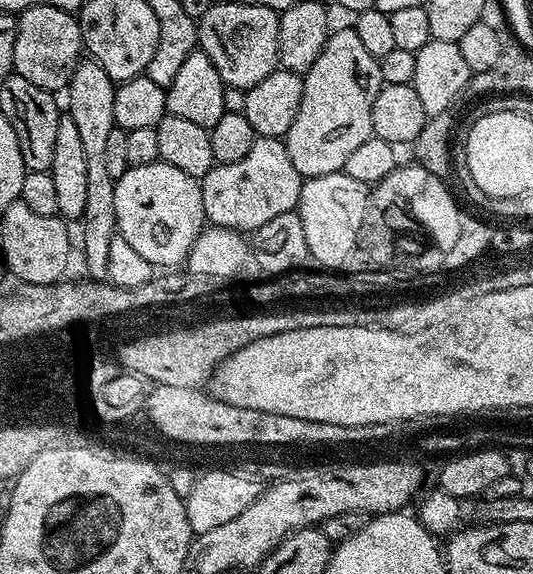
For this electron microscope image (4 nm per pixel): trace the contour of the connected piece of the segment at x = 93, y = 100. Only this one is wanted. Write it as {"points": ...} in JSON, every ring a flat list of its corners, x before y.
{"points":[[82,61,77,64,67,88,69,111,67,117,75,121,80,139,83,140,83,154,87,157,87,206,83,208,79,220,81,226,81,255,85,258,84,273,90,280,108,280,107,256,111,241,117,234,115,217,115,181,107,173,107,160,104,159,107,149,107,136,115,125,116,86,99,64]]}

